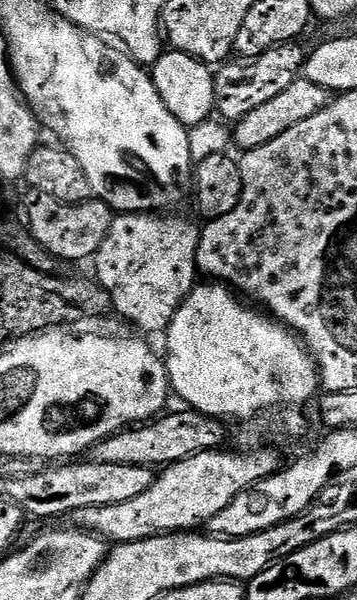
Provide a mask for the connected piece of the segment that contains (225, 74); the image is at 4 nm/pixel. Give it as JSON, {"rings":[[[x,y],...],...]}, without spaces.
{"rings":[[[298,40],[276,44],[276,48],[268,48],[268,52],[260,56],[238,56],[221,63],[214,75],[217,113],[227,123],[233,124],[248,116],[248,112],[260,108],[260,104],[273,100],[279,92],[284,92],[284,88],[288,88],[288,84],[295,82],[303,73],[308,54],[305,49],[302,51],[302,44]]]}

